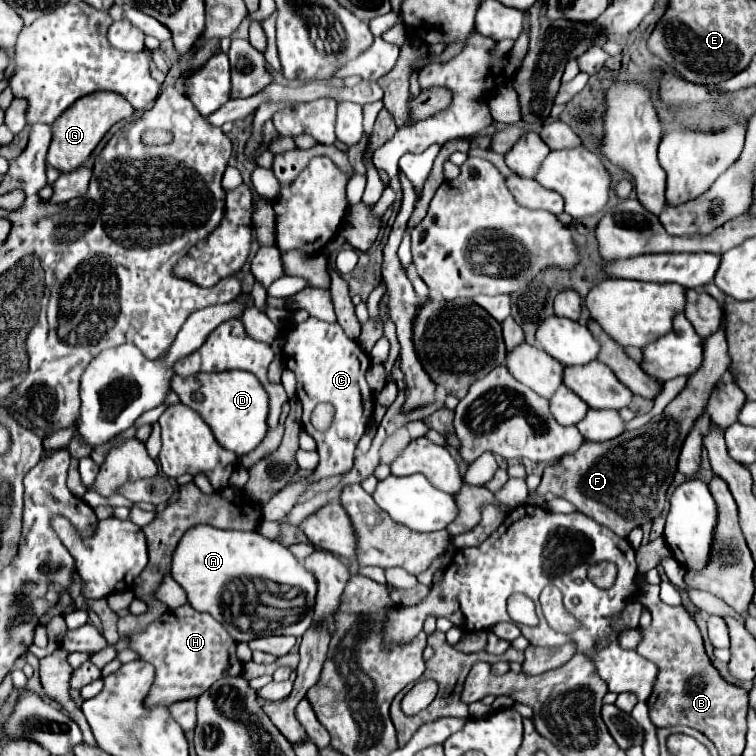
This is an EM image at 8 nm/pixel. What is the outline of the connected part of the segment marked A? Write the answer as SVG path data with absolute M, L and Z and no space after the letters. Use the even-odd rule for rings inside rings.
M198 525L194 529L188 529L178 543L178 549L172 557L172 577L174 581L186 591L188 603L198 609L200 613L210 613L220 625L226 625L226 631L236 641L250 641L258 635L294 635L302 637L304 631L312 623L314 613L314 599L316 599L316 579L312 573L308 573L296 557L278 541L272 541L268 537L262 537L258 531L224 531L210 525ZM256 581L256 599L250 599L250 585ZM262 581L272 581L276 587L276 593L270 589L258 587Z

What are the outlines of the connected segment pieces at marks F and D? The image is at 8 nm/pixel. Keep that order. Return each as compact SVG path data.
M722 325L704 341L702 369L698 369L698 373L688 379L684 391L680 391L660 415L652 417L640 429L622 433L616 439L604 443L584 441L576 453L566 455L558 463L546 467L542 481L534 493L540 497L554 493L562 499L568 499L578 507L580 513L606 525L620 537L628 537L634 527L656 519L666 505L666 489L670 487L676 473L676 461L682 443L694 427L694 421L704 411L706 399L710 397L728 365L730 357Z
M222 371L222 373L196 373L194 377L174 375L170 387L180 395L180 401L200 413L208 423L214 437L222 447L234 451L238 457L250 453L264 439L268 425L268 395L260 381L246 371Z

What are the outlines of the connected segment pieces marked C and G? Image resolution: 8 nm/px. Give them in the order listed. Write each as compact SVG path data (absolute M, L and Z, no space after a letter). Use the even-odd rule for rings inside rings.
M308 317L308 321L300 325L292 323L288 331L288 343L284 347L284 361L286 361L286 367L292 369L296 375L298 399L304 405L302 425L306 433L316 441L320 463L308 477L300 481L292 481L292 485L286 485L270 499L270 503L262 509L262 517L266 521L278 521L284 515L288 515L288 511L298 503L298 499L304 495L308 485L324 477L342 475L352 467L354 449L366 431L366 423L372 415L372 405L374 405L374 393L370 391L364 379L364 373L370 367L370 357L362 353L356 341L346 337L346 333L342 331L338 323L334 325L324 323L316 317ZM326 401L334 405L336 415L328 431L316 431L310 423L310 413L318 403L326 403Z
M102 91L102 93L91 93L76 101L70 109L66 109L66 113L62 113L62 117L58 117L58 121L52 125L52 143L46 155L46 165L66 173L72 169L78 169L88 155L94 151L94 147L100 143L100 139L106 135L106 131L122 121L132 117L134 109L132 105L120 97L118 93L110 93L110 91Z

